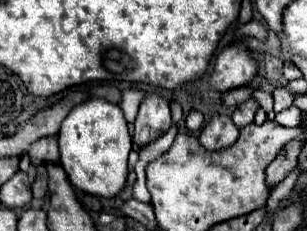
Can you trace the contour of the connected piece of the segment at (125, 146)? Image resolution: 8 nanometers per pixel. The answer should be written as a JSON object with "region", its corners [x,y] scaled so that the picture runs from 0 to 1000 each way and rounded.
{"region":[[[293,429],[248,455],[195,550],[195,714],[221,749],[228,792],[293,844],[378,853],[417,775],[417,671],[430,645],[417,541],[384,455],[345,429]]]}

